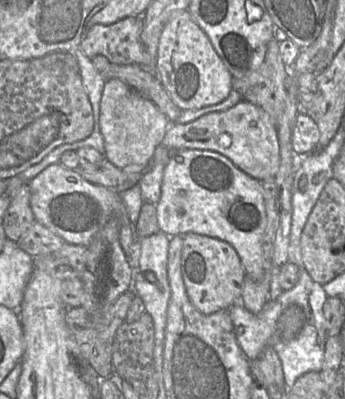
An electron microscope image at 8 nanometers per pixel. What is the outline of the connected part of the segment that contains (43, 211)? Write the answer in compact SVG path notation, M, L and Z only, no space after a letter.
M54 163L27 184L35 222L60 236L65 243L87 247L93 236L110 220L118 222L119 242L125 255L130 255L131 245L139 241L119 195L103 186L88 182L78 170L70 170Z

